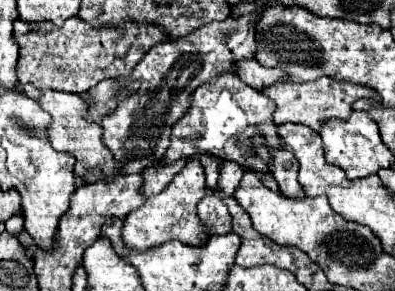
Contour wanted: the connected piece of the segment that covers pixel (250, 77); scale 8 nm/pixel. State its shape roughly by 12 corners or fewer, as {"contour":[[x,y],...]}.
{"contour":[[256,60],[238,62],[236,72],[248,86],[262,90],[282,82],[282,70]]}

